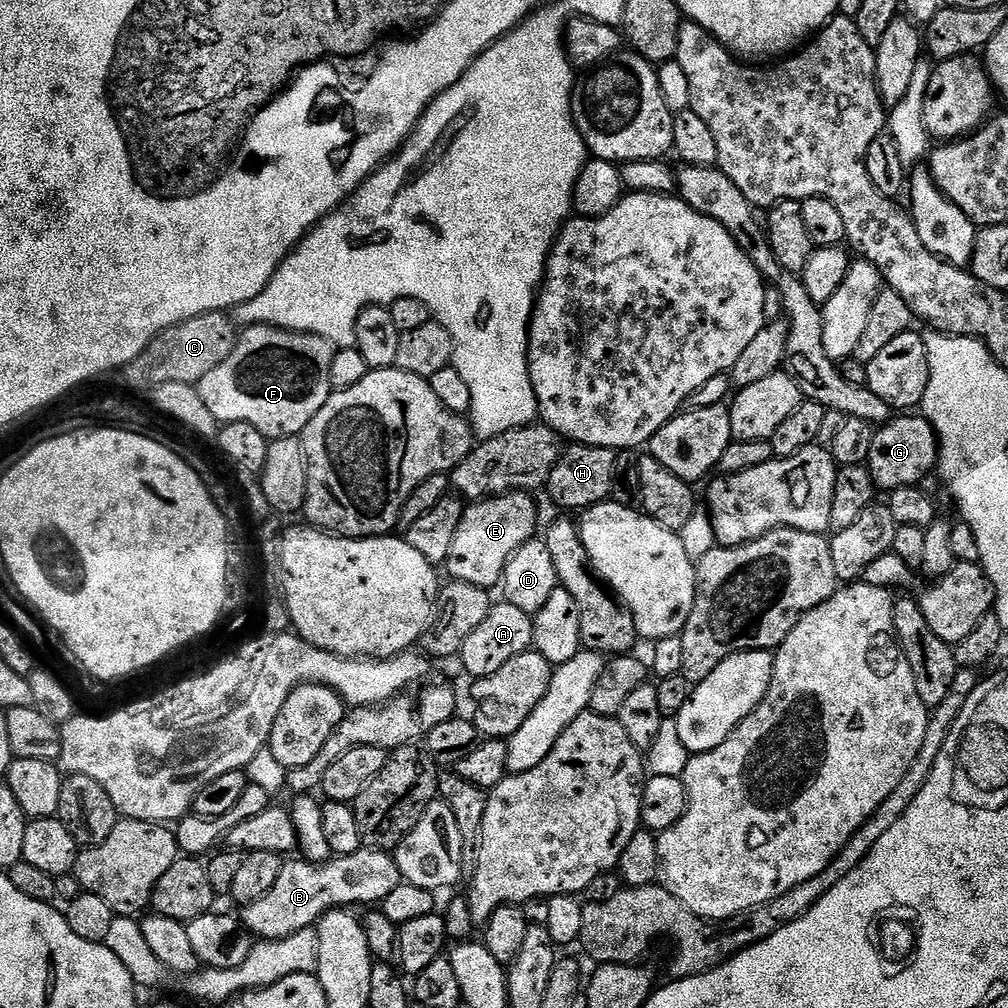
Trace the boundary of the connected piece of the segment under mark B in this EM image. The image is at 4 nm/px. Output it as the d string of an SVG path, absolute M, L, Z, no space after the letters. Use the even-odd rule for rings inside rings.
M361 848L349 856L338 856L323 862L303 858L284 860L278 882L258 902L243 905L242 923L253 937L281 940L298 930L313 927L325 912L344 910L348 904L376 906L402 883L395 855L388 850Z

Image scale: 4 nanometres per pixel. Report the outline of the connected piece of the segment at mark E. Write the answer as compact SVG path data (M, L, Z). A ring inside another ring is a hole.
M508 492L505 496L492 496L489 500L469 503L462 514L462 523L454 534L446 571L452 580L470 582L492 590L504 579L506 562L536 532L536 504L527 492Z

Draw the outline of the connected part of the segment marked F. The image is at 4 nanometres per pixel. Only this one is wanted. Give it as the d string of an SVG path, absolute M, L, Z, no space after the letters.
M253 324L239 333L230 358L214 366L214 370L210 370L210 374L200 380L200 397L202 402L206 402L206 410L214 414L217 425L246 422L270 442L287 436L299 437L314 414L318 414L318 410L322 410L322 406L326 406L326 402L332 397L334 389L330 382L330 362L334 362L334 345L321 336Z

